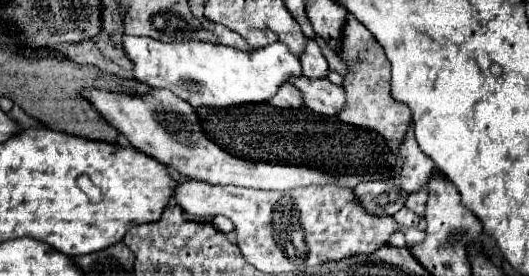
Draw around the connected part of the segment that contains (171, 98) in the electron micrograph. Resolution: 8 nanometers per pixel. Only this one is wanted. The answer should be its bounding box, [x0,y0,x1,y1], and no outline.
[83,90,333,190]

